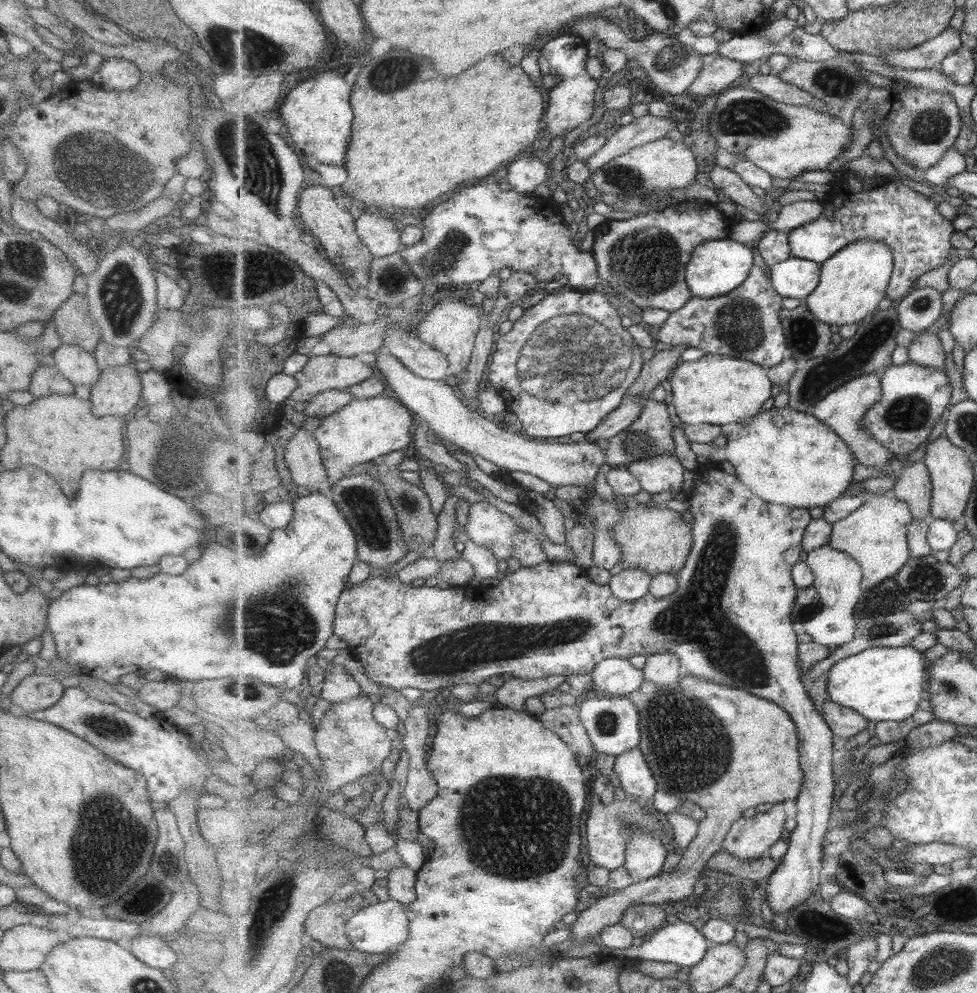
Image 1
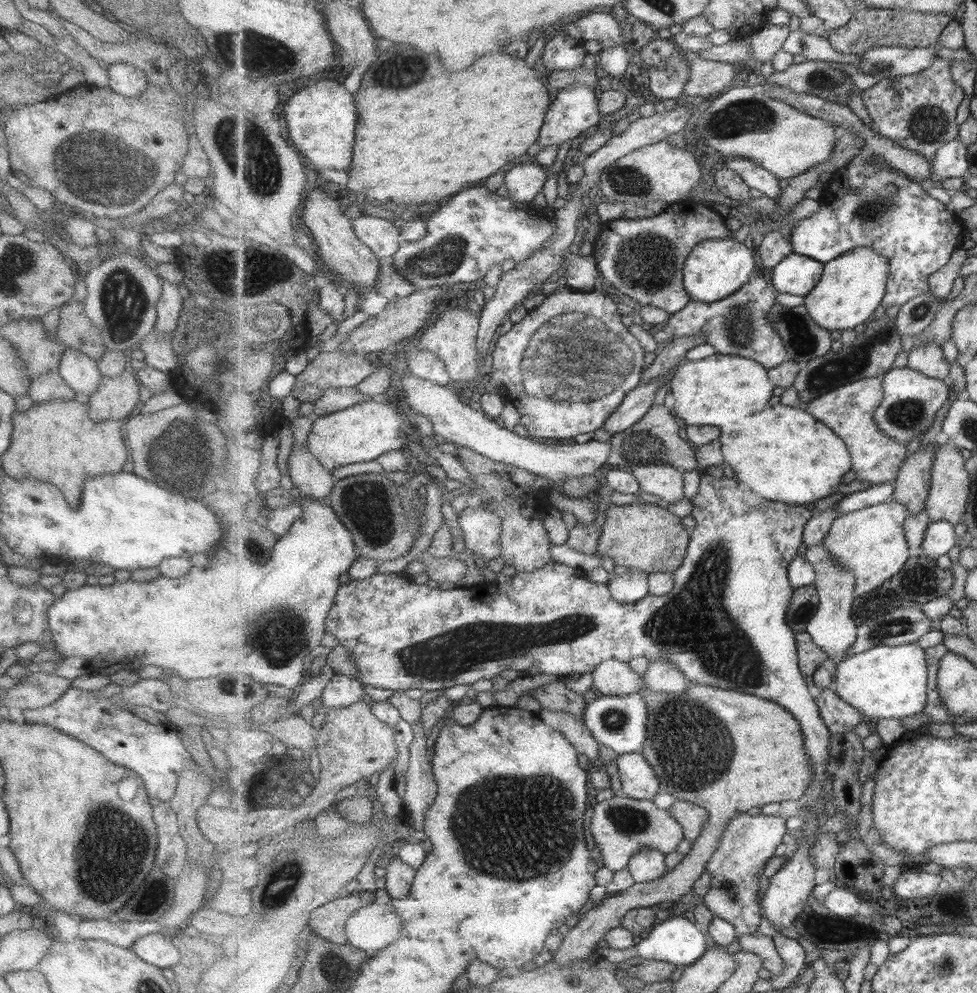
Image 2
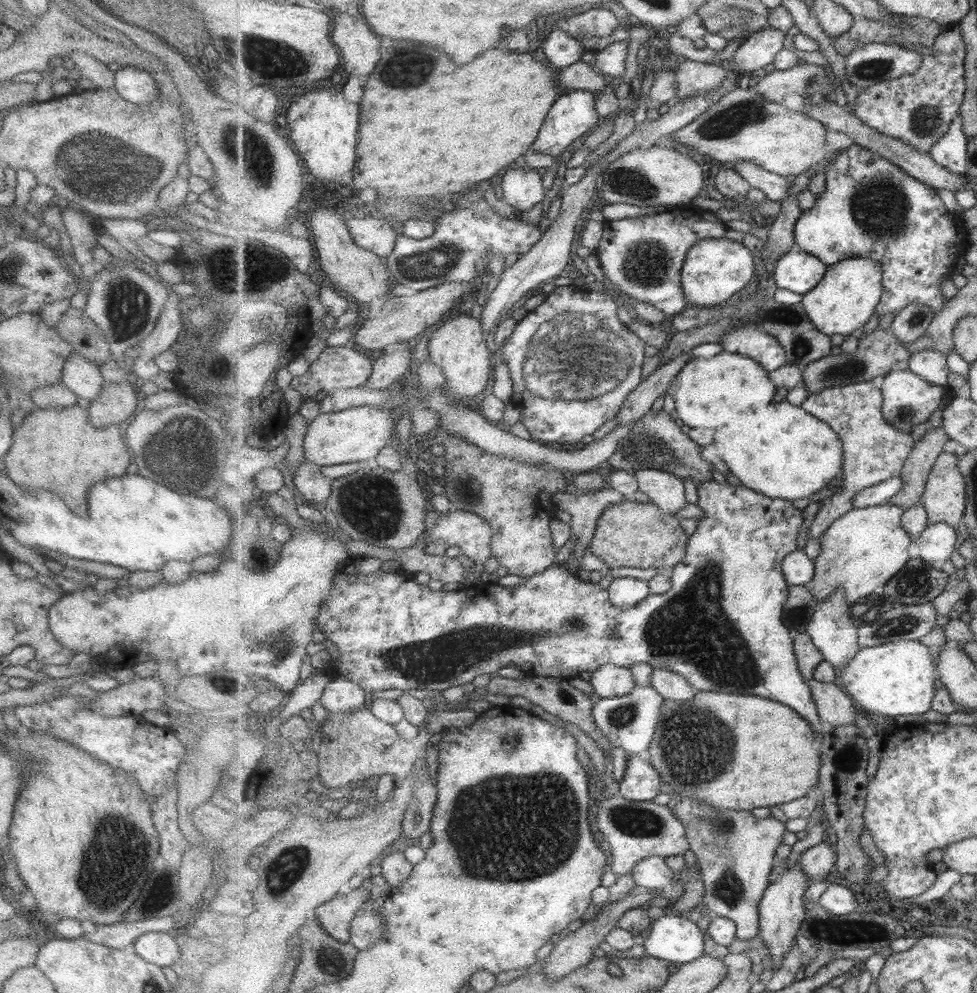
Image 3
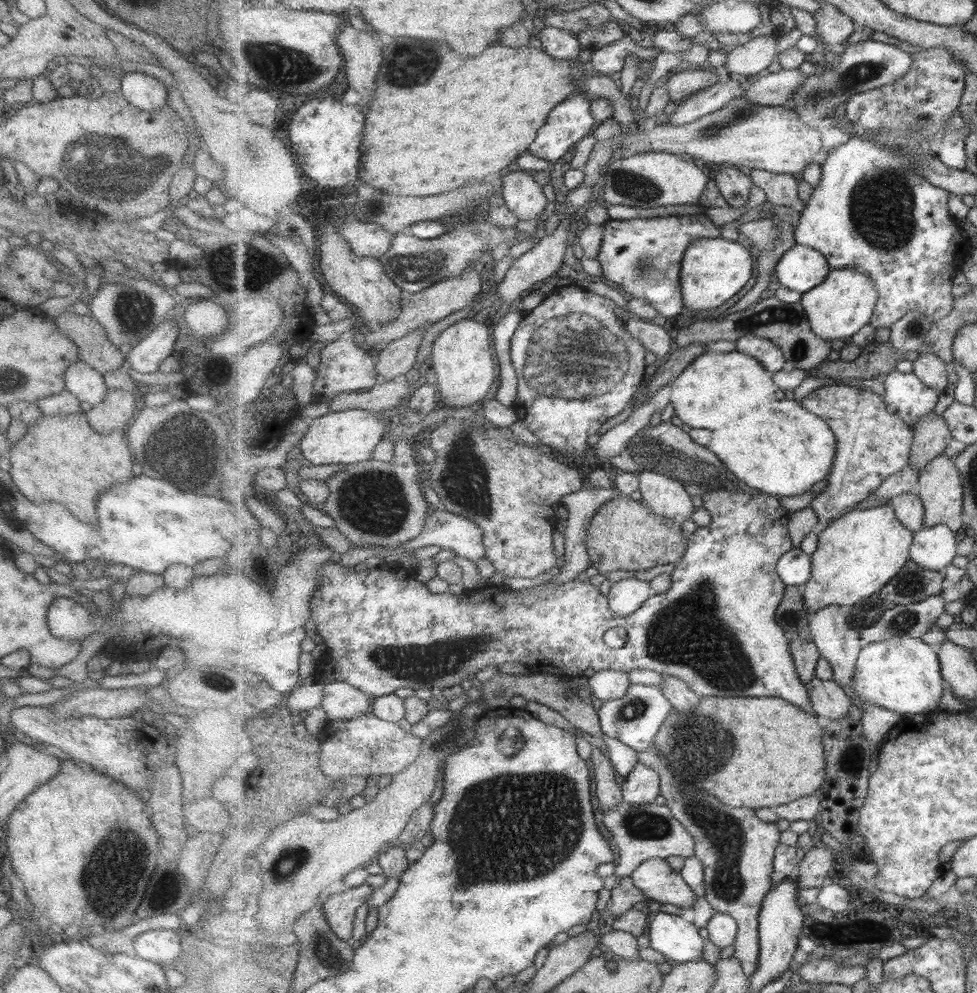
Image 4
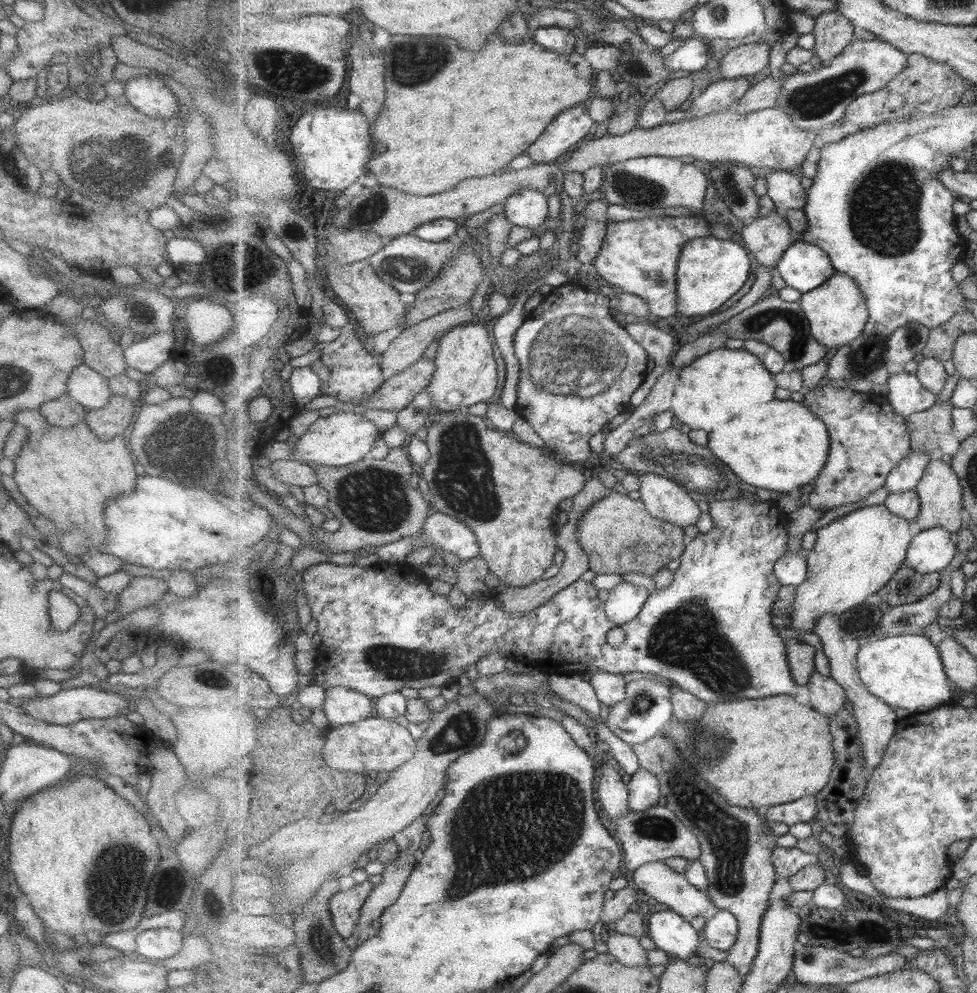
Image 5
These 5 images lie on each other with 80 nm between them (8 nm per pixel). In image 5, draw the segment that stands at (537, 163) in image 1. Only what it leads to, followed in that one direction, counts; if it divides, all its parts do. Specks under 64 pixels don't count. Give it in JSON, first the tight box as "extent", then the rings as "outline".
{"extent":[506,188,556,230],"outline":[[[525,188],[506,200],[506,220],[513,226],[534,230],[544,224],[547,216],[556,215],[547,200],[547,192],[541,190]]]}

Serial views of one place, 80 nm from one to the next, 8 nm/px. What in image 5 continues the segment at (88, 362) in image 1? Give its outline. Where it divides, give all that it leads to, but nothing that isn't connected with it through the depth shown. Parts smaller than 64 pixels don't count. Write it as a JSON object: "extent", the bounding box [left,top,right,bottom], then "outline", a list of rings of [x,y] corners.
{"extent":[66,363,111,409],"outline":[[[85,363],[78,364],[68,374],[66,393],[75,403],[89,409],[104,407],[111,396],[107,379]]]}

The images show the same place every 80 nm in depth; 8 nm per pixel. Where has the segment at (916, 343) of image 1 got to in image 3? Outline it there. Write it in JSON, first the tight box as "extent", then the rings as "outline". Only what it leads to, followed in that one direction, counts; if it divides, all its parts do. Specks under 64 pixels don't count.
{"extent":[908,349,952,387],"outline":[[[925,349],[912,354],[908,361],[908,368],[914,373],[918,373],[927,382],[942,387],[947,387],[949,372],[952,371],[946,354],[935,349]]]}

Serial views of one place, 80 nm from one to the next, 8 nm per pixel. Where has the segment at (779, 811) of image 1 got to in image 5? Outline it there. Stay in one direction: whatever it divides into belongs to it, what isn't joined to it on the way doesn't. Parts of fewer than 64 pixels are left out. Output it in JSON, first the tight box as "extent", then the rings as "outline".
{"extent":[633,731,777,977],"outline":[[[663,731],[645,744],[633,745],[633,750],[640,766],[659,777],[666,806],[702,843],[702,855],[698,859],[708,874],[707,893],[719,910],[731,912],[738,918],[738,939],[728,952],[725,962],[735,965],[741,976],[746,977],[752,971],[760,951],[763,915],[770,910],[769,900],[777,880],[774,865],[777,837],[765,828],[766,823],[761,823],[756,809],[729,804],[713,784],[697,775],[695,769],[687,763],[687,758],[678,752],[678,748],[668,736],[664,736]]]}

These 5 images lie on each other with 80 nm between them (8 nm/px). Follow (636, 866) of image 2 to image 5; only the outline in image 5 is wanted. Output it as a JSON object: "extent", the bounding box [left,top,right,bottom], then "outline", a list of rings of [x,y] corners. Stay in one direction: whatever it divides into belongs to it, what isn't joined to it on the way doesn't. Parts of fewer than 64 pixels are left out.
{"extent":[632,861,715,918],"outline":[[[653,861],[639,867],[632,876],[634,884],[647,895],[653,897],[658,902],[668,905],[680,916],[691,918],[691,916],[701,916],[715,906],[707,892],[701,892],[693,886],[686,877],[685,873],[673,870],[665,861]]]}

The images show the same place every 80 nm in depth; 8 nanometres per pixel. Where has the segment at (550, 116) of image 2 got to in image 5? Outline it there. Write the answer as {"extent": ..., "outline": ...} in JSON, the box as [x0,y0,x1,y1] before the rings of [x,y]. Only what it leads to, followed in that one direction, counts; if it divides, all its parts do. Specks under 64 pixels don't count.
{"extent":[527,103,595,166],"outline":[[[588,103],[576,104],[554,118],[527,154],[537,164],[551,166],[559,158],[568,156],[573,146],[588,140],[595,125]]]}

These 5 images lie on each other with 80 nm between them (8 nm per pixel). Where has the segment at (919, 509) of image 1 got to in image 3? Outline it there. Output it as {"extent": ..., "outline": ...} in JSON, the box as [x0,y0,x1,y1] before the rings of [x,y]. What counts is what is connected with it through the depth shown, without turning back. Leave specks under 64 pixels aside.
{"extent":[887,427,949,508],"outline":[[[943,427],[929,430],[916,443],[900,475],[903,488],[887,503],[904,508],[922,503],[930,472],[943,452],[942,443],[949,438],[944,430]]]}

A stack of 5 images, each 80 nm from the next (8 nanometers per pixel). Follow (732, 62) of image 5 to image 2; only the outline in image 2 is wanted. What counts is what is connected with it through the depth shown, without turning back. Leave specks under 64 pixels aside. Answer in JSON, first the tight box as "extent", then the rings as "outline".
{"extent":[751,23,791,63],"outline":[[[789,23],[781,25],[767,24],[763,30],[751,36],[754,46],[752,58],[762,63],[771,62],[773,55],[783,48],[791,33]]]}

